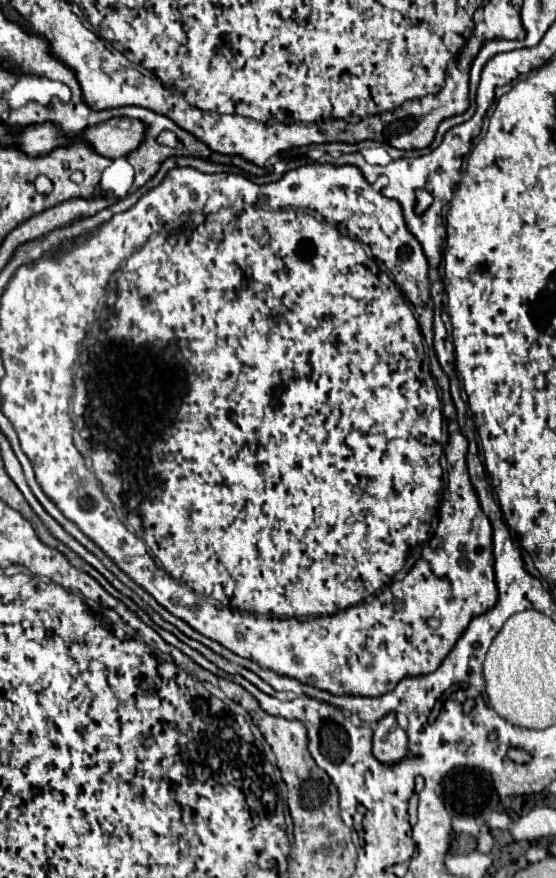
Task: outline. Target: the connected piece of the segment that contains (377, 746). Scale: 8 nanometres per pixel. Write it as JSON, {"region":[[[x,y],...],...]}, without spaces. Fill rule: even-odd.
{"region":[[[389,712],[383,716],[373,734],[373,754],[377,760],[383,764],[395,764],[407,756],[407,734],[405,730],[397,724],[395,714]]]}

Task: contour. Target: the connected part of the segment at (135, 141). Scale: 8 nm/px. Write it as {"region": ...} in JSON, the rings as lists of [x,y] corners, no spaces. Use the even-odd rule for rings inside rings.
{"region":[[[111,118],[103,124],[87,128],[83,140],[87,140],[105,158],[125,158],[135,152],[145,140],[147,126],[133,118]]]}

